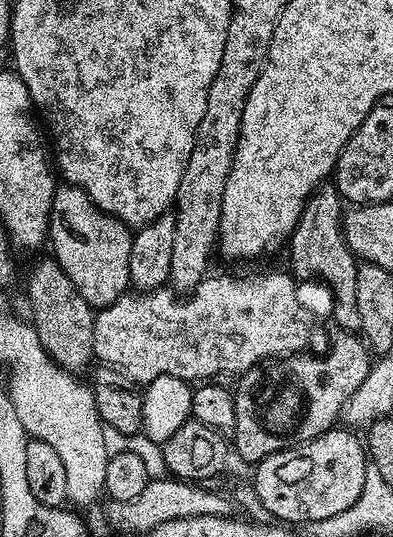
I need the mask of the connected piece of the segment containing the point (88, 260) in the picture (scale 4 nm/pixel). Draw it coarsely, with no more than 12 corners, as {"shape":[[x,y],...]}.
{"shape":[[57,187],[50,252],[91,308],[129,291],[133,235]]}

